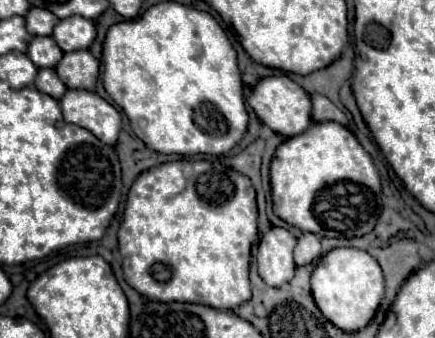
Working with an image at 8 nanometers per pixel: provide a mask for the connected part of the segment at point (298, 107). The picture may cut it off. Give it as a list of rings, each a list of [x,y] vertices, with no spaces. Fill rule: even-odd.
[[[273,75],[261,79],[255,87],[251,97],[247,99],[249,107],[257,113],[263,125],[273,129],[281,137],[295,137],[301,135],[311,125],[311,99],[309,95],[287,75]]]

